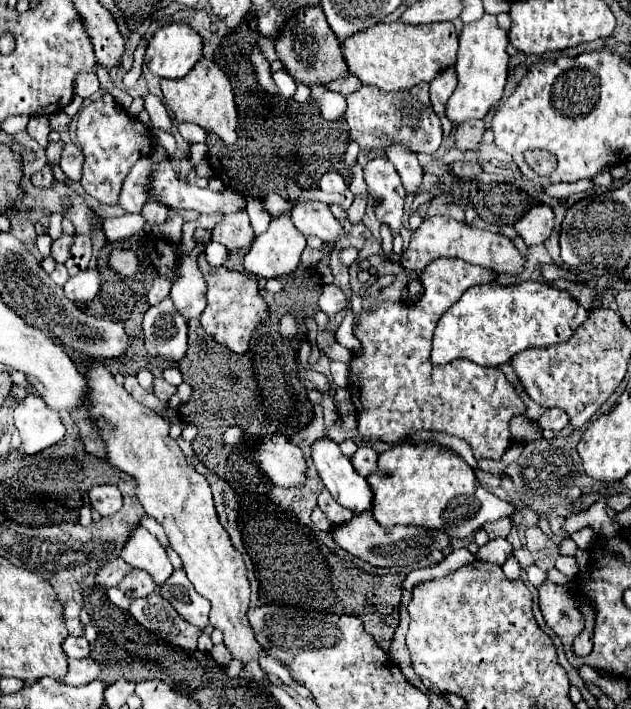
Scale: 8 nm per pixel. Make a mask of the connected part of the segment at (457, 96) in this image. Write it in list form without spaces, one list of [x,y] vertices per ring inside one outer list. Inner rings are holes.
[[[485,13],[483,19],[463,27],[463,33],[459,35],[459,51],[455,61],[459,83],[445,107],[445,115],[453,125],[459,125],[469,119],[483,119],[489,113],[489,109],[497,105],[503,97],[509,63],[509,55],[505,51],[507,43],[507,33],[497,25],[497,19],[493,15]]]

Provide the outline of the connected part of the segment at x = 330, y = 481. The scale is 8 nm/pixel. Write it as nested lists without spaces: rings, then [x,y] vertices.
[[[329,439],[313,443],[311,457],[323,485],[339,505],[355,515],[369,513],[373,509],[373,491],[367,479],[353,469],[351,459],[341,453],[337,443]]]

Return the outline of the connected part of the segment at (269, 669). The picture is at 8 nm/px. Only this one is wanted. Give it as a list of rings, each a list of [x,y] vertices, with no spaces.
[[[263,651],[258,658],[259,665],[261,669],[269,675],[275,676],[278,680],[283,683],[289,683],[291,681],[291,676],[288,670],[283,667],[274,658],[269,656],[266,651]]]

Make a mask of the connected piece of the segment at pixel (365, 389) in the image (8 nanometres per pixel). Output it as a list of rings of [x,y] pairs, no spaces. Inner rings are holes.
[[[439,259],[427,265],[427,269],[421,273],[419,279],[421,283],[425,283],[423,285],[425,293],[417,301],[411,301],[411,303],[383,301],[375,311],[365,311],[359,315],[359,321],[353,327],[353,335],[359,339],[361,349],[351,357],[349,389],[357,409],[357,431],[361,435],[397,445],[397,443],[403,443],[405,437],[409,437],[411,433],[437,431],[437,433],[447,433],[467,441],[473,447],[475,459],[501,461],[501,457],[505,455],[511,443],[509,421],[515,415],[523,415],[527,409],[523,399],[517,395],[515,387],[505,379],[505,373],[497,367],[495,369],[479,367],[467,359],[457,359],[443,367],[433,367],[429,361],[429,341],[431,341],[433,329],[437,327],[439,317],[453,303],[457,303],[469,287],[489,283],[495,277],[497,277],[495,271],[487,267],[469,265],[459,259]]]

